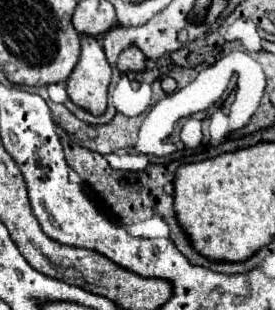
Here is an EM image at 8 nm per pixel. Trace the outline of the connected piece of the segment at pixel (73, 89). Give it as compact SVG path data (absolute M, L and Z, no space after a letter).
M81 36L79 62L65 82L69 98L95 116L103 114L107 108L109 80L111 68L101 42L93 36Z

